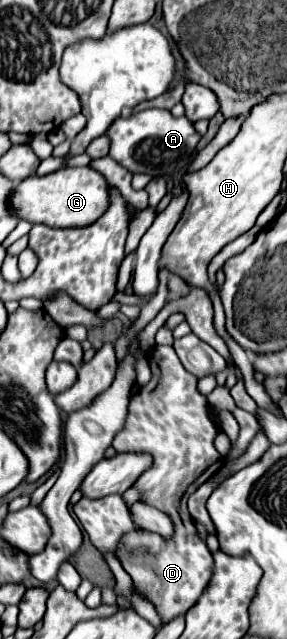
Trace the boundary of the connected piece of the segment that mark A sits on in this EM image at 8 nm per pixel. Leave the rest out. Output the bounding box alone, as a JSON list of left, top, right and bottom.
[107,108,201,178]

